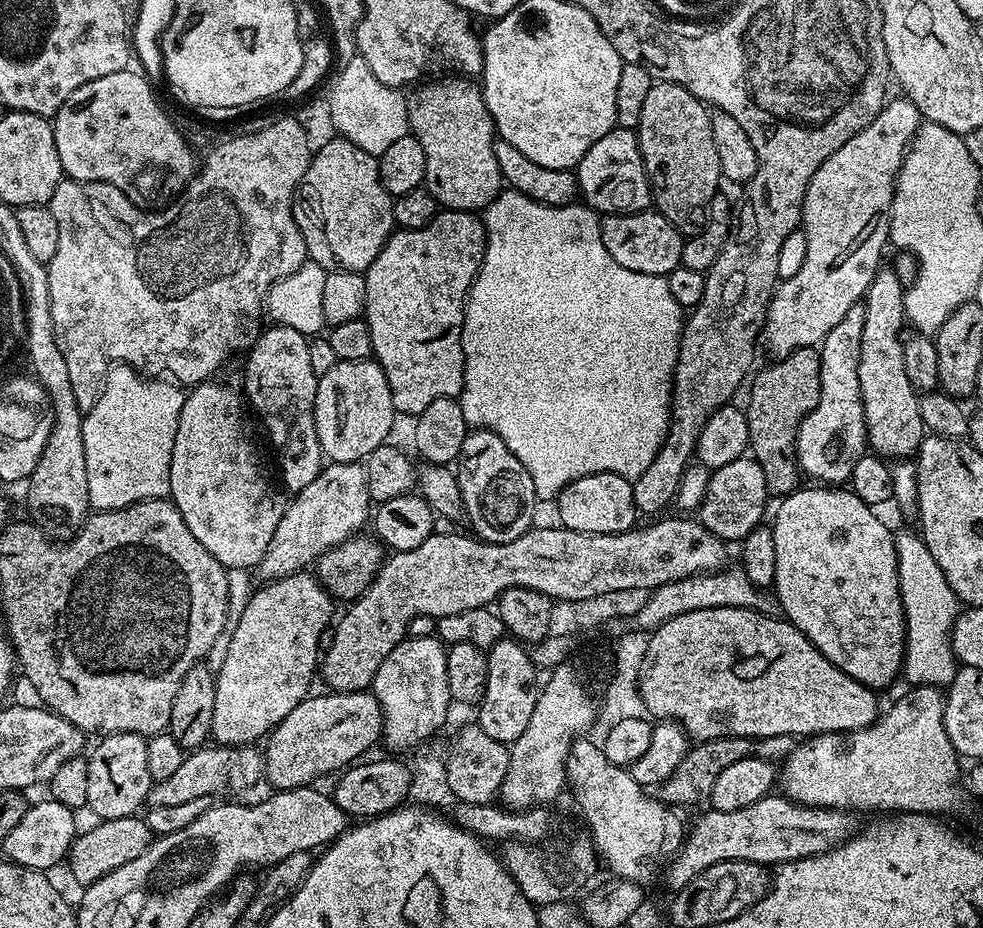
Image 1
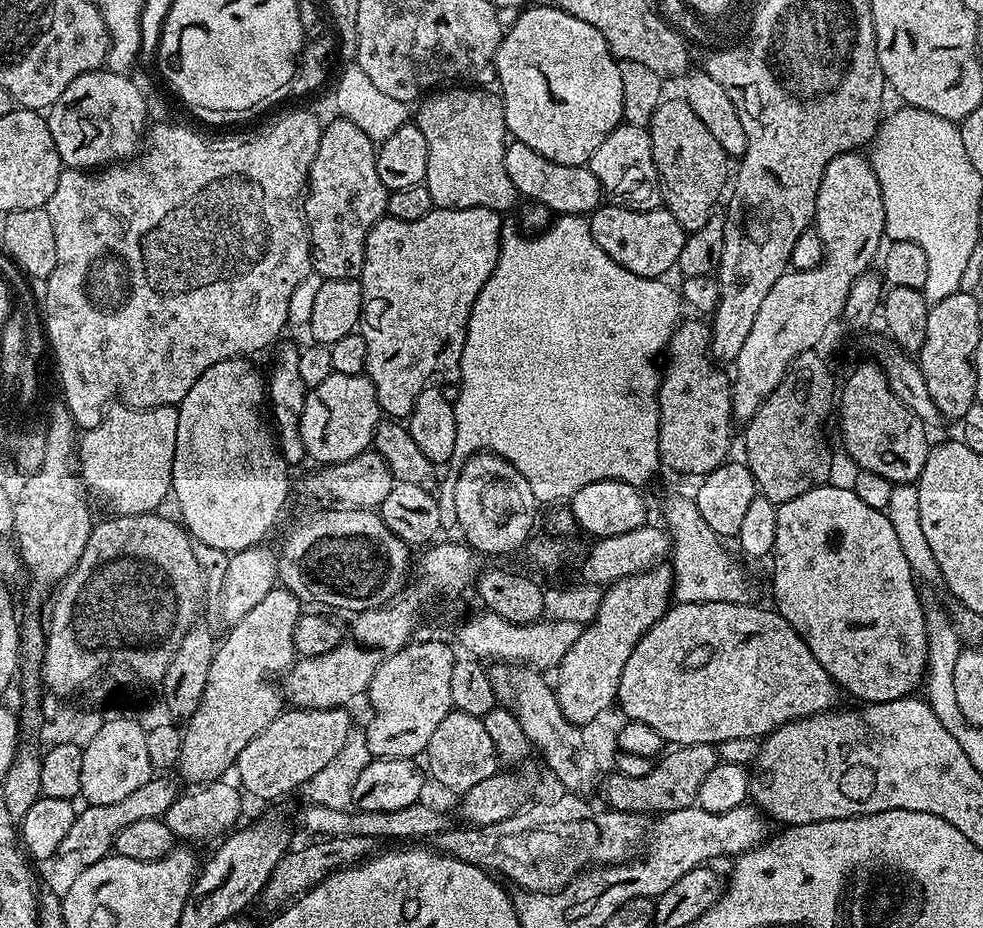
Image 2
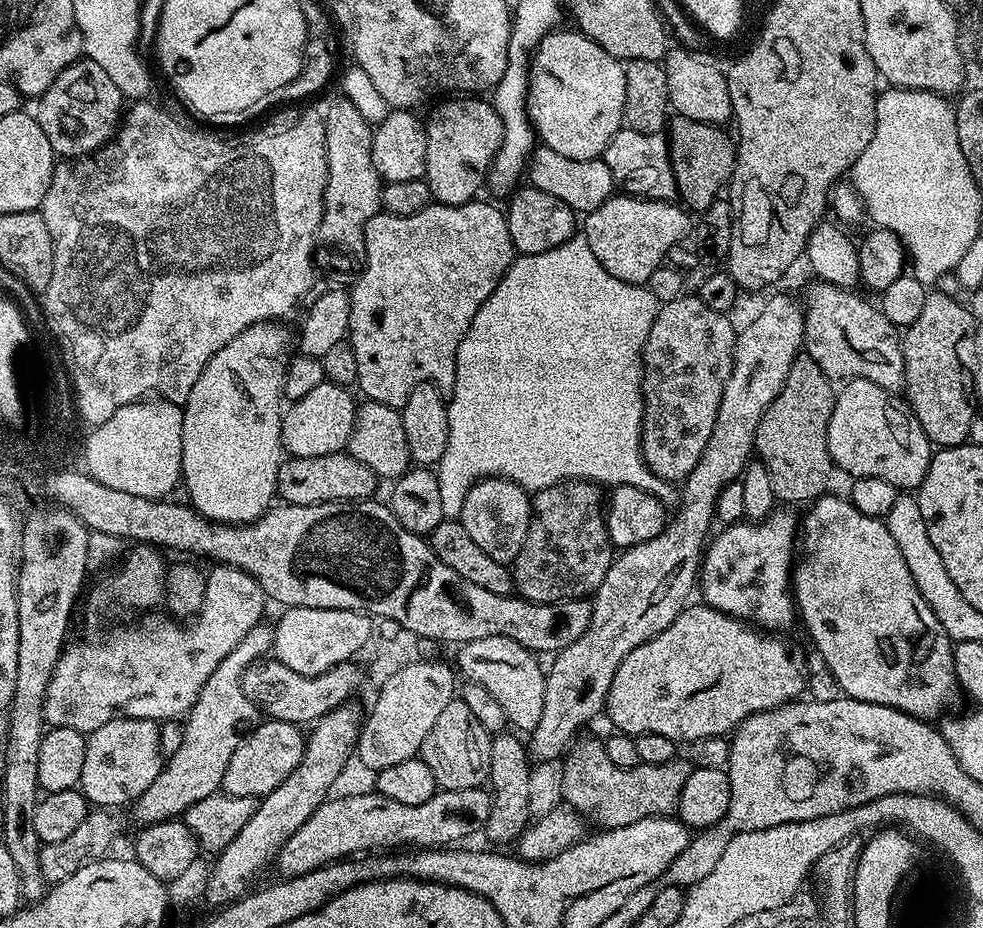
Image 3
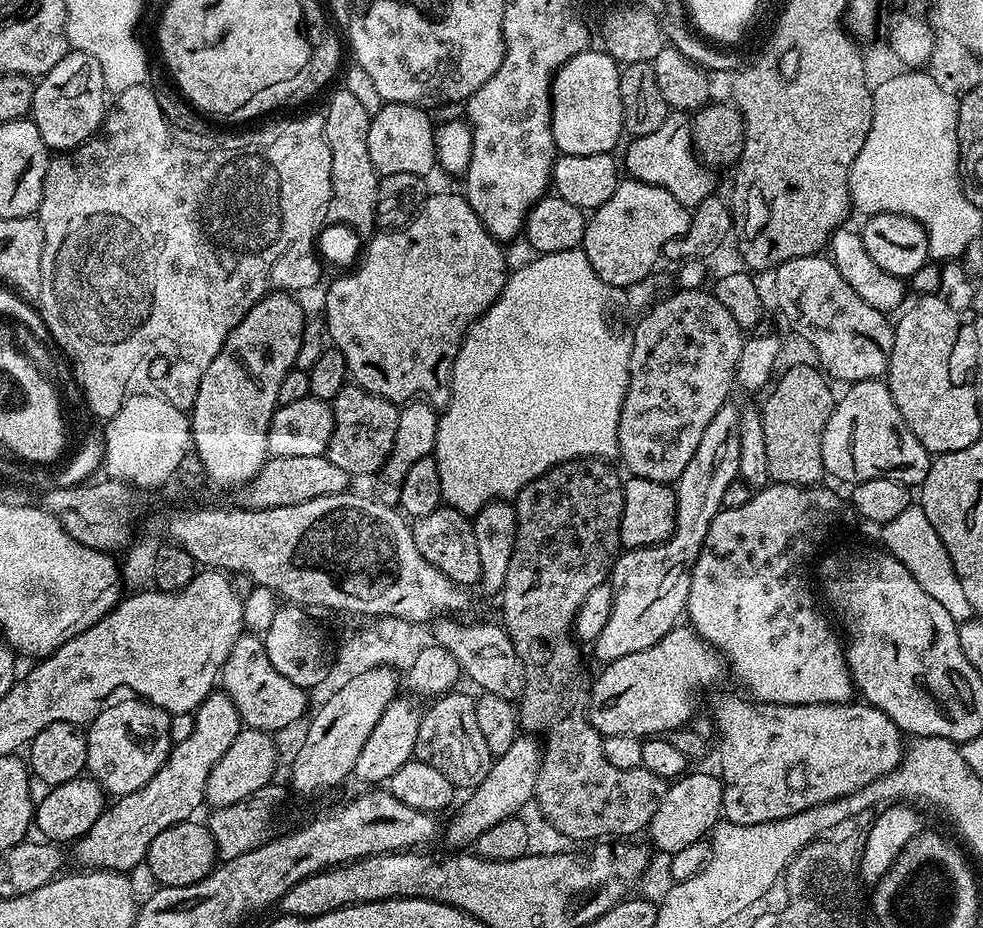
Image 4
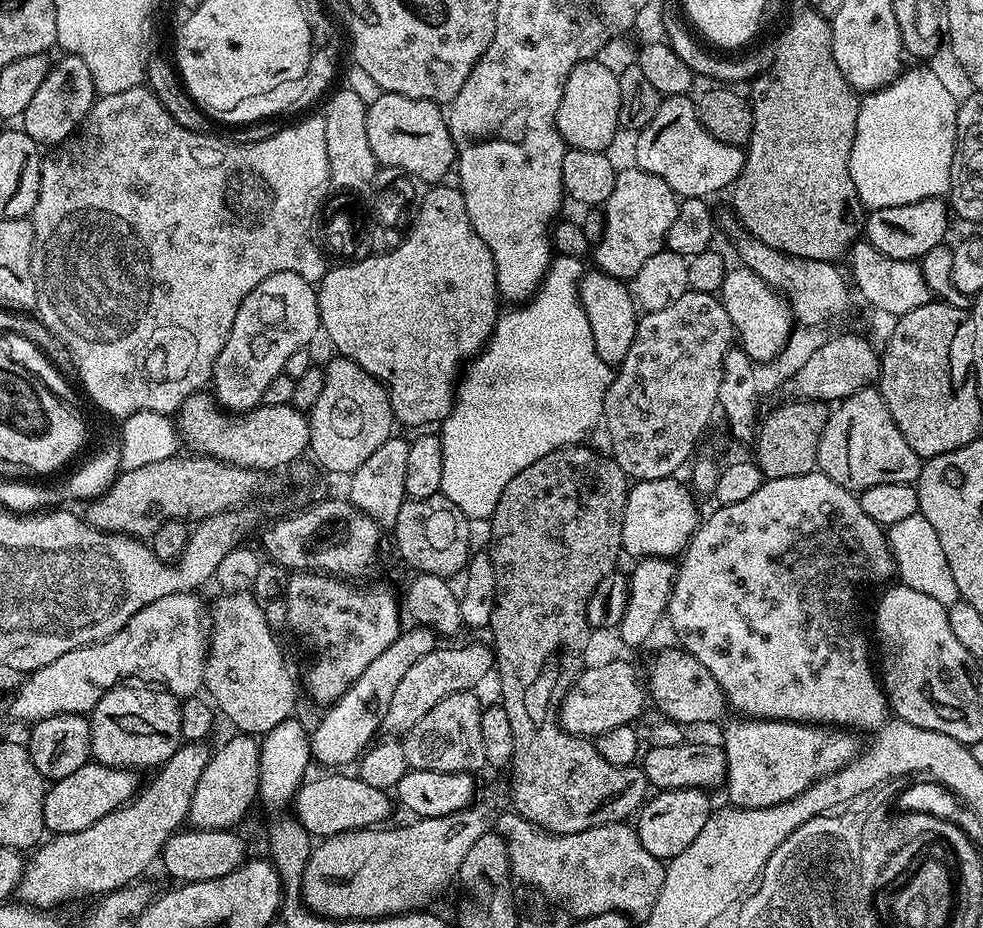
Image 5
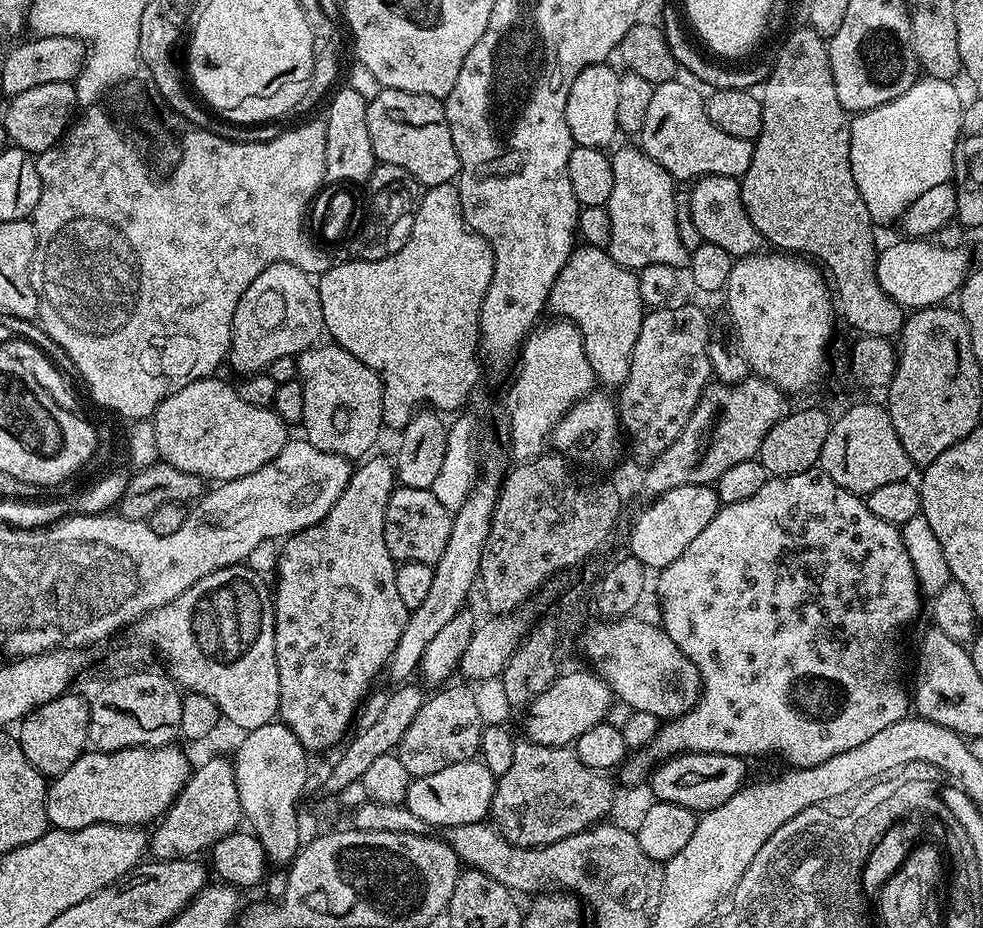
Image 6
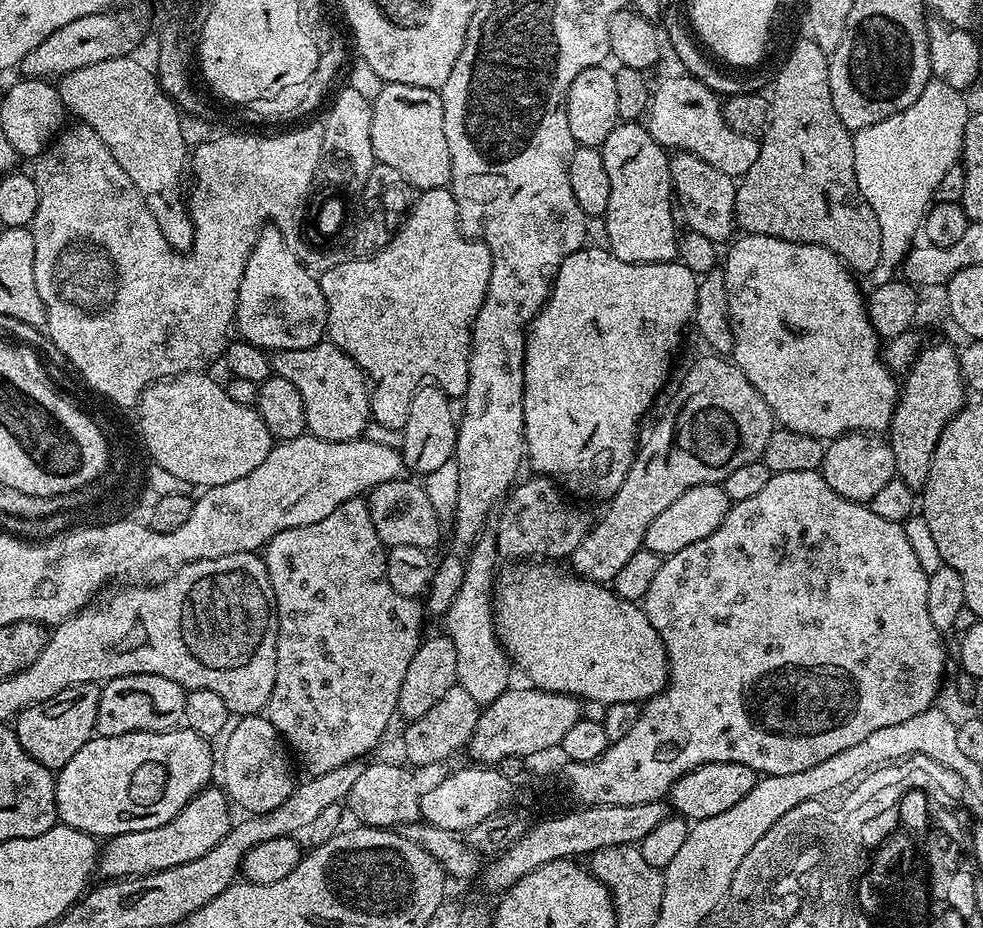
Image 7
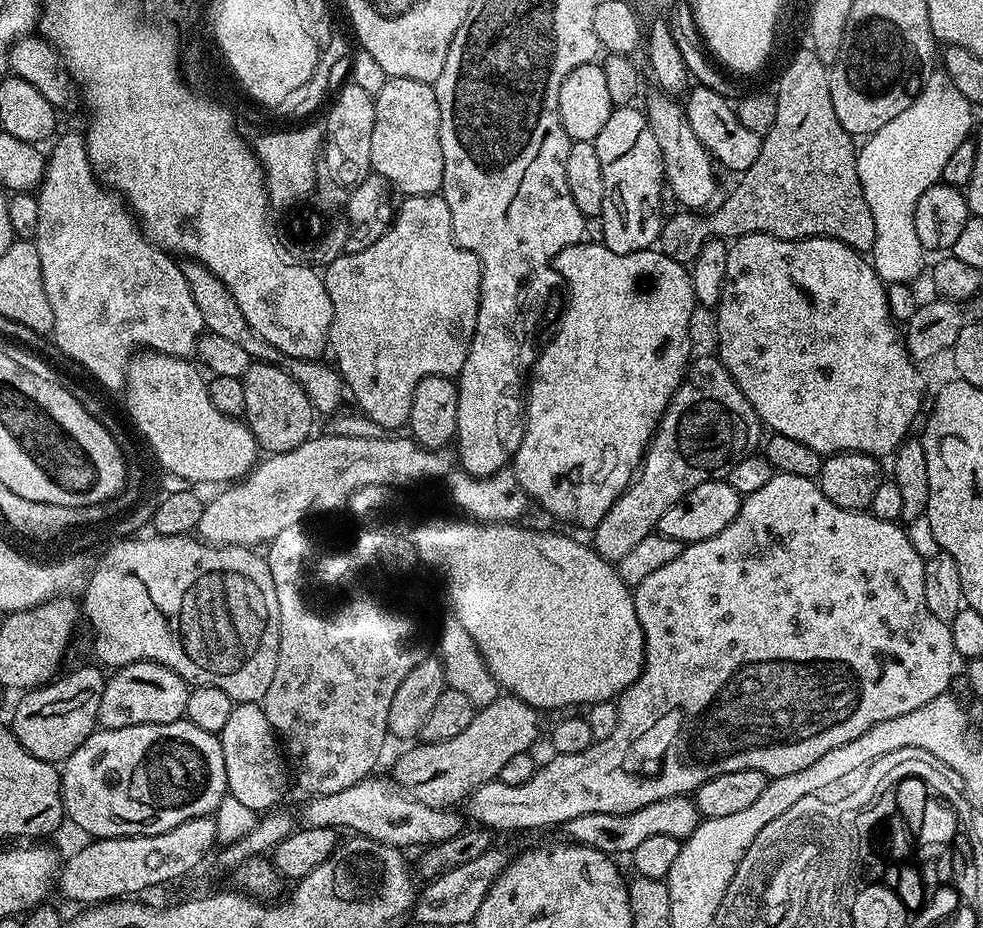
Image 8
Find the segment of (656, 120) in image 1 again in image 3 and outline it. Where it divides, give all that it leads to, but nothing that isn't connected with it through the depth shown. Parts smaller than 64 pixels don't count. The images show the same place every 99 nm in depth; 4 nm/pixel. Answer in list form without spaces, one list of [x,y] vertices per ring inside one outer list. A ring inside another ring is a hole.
[[[676,116],[667,125],[668,157],[674,170],[676,190],[679,199],[693,213],[705,212],[723,193],[720,191],[723,188],[725,191],[726,185],[732,179],[732,171],[736,168],[737,141],[733,137],[731,140],[724,131],[723,127],[694,122],[685,116]]]

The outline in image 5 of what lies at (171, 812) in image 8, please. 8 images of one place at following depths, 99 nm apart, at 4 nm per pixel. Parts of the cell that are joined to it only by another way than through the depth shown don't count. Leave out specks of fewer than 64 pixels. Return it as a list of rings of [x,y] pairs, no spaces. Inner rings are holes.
[[[89,762],[74,774],[55,781],[44,793],[44,826],[49,833],[77,832],[94,826],[115,808],[122,808],[137,795],[137,773],[131,768],[111,768],[105,764]]]

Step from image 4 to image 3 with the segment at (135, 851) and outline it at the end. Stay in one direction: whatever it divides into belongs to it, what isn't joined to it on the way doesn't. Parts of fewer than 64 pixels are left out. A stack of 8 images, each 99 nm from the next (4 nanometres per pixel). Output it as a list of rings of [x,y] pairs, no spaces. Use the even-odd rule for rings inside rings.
[[[256,624],[254,630],[250,630],[250,634],[246,634],[246,638],[242,638],[242,642],[238,642],[226,658],[222,658],[218,670],[206,678],[206,686],[202,686],[200,697],[183,721],[182,746],[178,746],[178,750],[163,761],[158,778],[154,778],[154,782],[150,782],[148,789],[136,799],[134,811],[137,825],[157,824],[183,817],[185,810],[194,806],[194,802],[202,802],[202,798],[210,798],[221,791],[230,757],[234,755],[234,750],[238,750],[241,739],[258,723],[256,704],[246,698],[242,690],[242,674],[249,665],[273,651],[273,629],[266,624]]]

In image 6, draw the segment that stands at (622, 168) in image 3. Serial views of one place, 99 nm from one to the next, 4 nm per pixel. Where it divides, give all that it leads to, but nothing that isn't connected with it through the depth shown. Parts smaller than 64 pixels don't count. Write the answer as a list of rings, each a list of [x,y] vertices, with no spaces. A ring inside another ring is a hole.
[[[683,79],[667,80],[653,87],[650,106],[646,109],[646,122],[638,134],[639,147],[658,166],[672,175],[673,181],[688,180],[695,182],[701,176],[735,176],[743,178],[750,170],[753,141],[734,138],[718,130],[708,117],[705,97],[700,97],[699,87],[691,88],[683,84]]]

